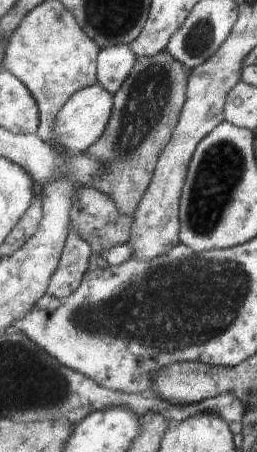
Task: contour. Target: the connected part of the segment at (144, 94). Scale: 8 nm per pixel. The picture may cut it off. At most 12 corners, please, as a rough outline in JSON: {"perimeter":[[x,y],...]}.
{"perimeter":[[139,58],[86,151],[91,186],[137,211],[187,102],[192,67]]}

